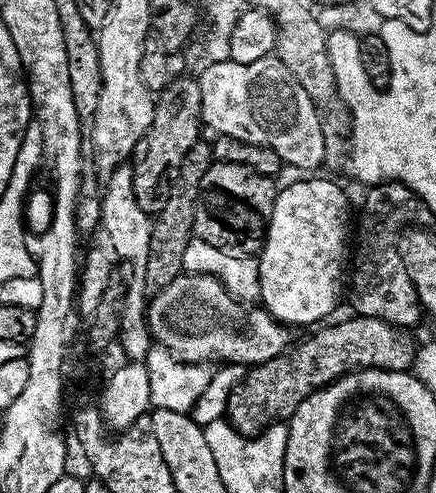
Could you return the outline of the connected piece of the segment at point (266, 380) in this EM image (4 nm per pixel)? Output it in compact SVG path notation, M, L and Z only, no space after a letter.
M350 315L347 321L330 324L315 328L311 332L315 333L304 338L298 346L295 344L289 351L253 366L247 372L236 391L228 395L225 420L236 432L246 437L256 437L269 425L285 422L308 395L331 385L346 373L356 373L359 369L406 371L414 364L415 342L410 342L397 325L390 325L378 317L357 315Z

